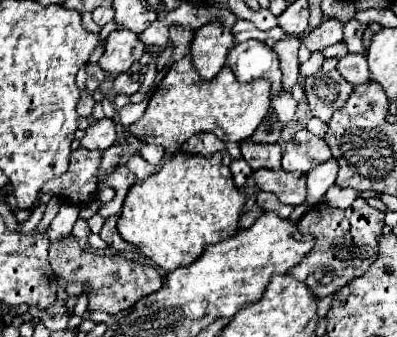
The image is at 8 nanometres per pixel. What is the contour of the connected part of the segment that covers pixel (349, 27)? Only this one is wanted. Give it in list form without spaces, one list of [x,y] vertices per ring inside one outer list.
[[[355,19],[343,23],[343,41],[341,43],[345,43],[351,53],[365,53],[363,45],[361,45],[361,35],[365,29],[367,29],[367,25],[361,25]]]

